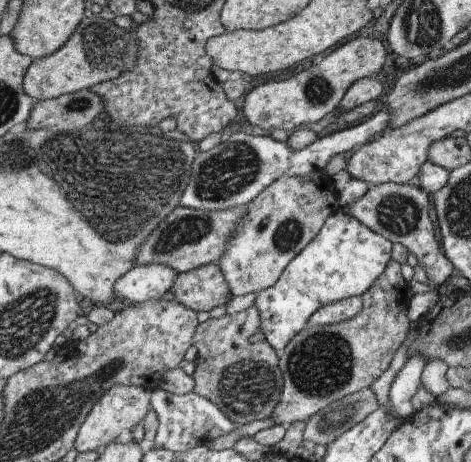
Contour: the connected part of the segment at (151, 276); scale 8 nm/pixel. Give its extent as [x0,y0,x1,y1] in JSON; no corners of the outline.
[114,264,178,305]

